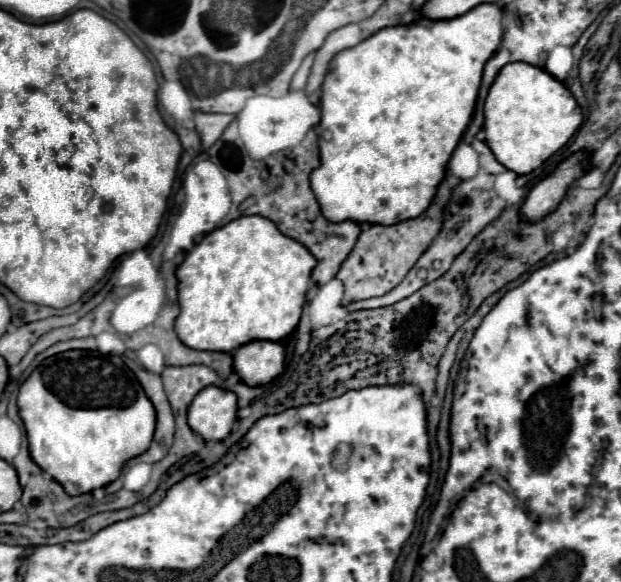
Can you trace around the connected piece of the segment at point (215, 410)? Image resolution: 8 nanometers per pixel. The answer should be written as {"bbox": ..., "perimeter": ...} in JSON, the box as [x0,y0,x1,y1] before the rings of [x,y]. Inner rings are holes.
{"bbox":[188,387,236,441],"perimeter":[[[222,387],[202,389],[188,409],[188,425],[204,441],[222,441],[236,421],[236,395]]]}

